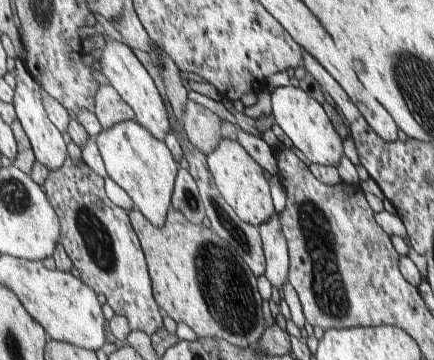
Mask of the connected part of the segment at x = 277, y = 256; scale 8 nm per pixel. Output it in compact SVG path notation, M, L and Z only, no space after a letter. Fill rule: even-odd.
M280 214L273 215L259 229L268 260L265 277L271 282L271 286L279 290L290 275L290 248Z

